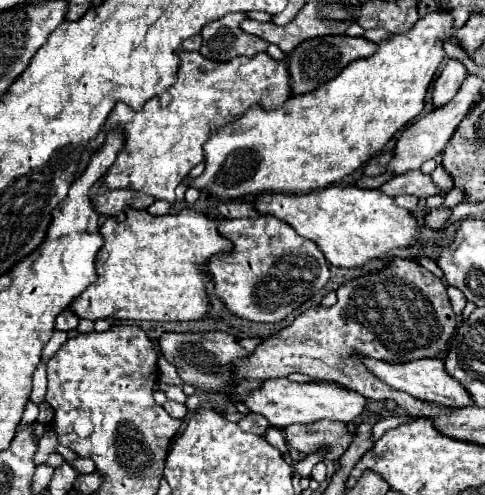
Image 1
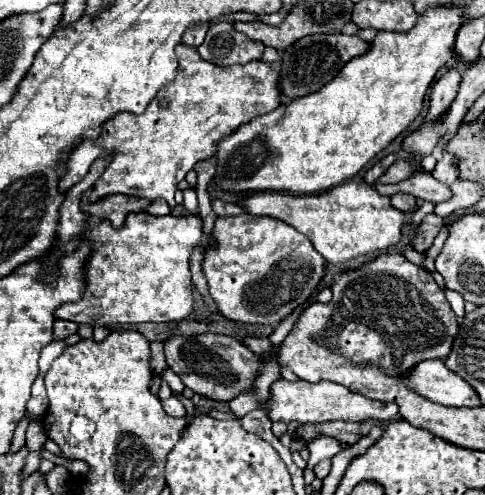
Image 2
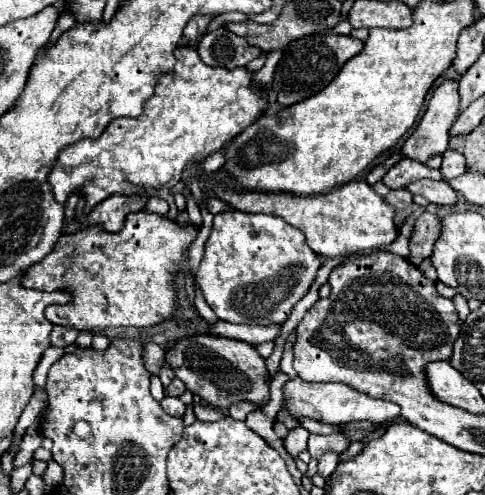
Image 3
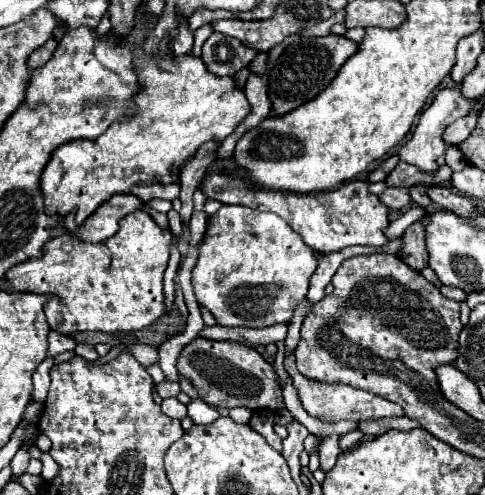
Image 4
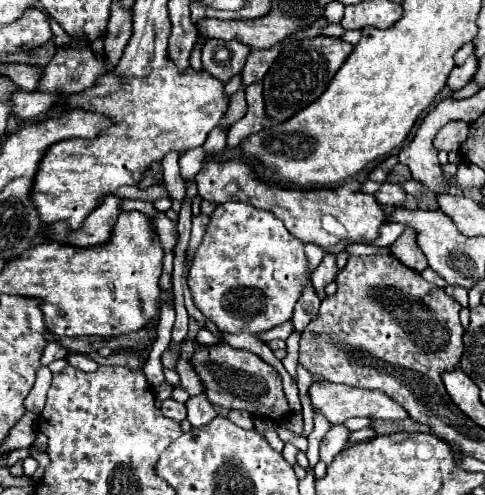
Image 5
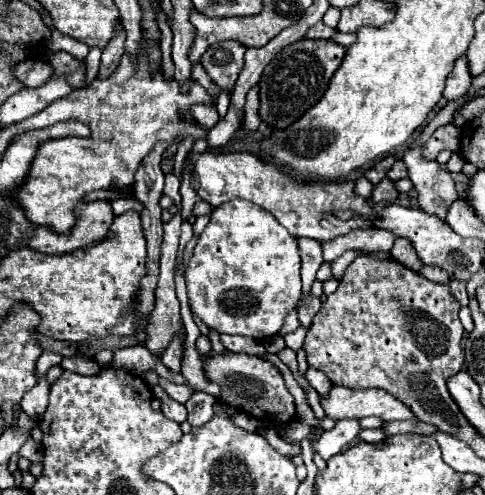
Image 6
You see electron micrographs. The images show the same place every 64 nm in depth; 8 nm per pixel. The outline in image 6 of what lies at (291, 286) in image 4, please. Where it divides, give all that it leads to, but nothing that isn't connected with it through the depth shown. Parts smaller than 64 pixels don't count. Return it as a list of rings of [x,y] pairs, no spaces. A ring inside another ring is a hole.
[[[230,200],[220,204],[210,214],[210,222],[202,232],[194,254],[186,270],[186,286],[190,308],[220,334],[242,334],[256,340],[272,338],[284,324],[288,312],[296,306],[302,296],[300,284],[302,258],[298,250],[298,240],[288,234],[286,228],[264,208],[248,200]]]

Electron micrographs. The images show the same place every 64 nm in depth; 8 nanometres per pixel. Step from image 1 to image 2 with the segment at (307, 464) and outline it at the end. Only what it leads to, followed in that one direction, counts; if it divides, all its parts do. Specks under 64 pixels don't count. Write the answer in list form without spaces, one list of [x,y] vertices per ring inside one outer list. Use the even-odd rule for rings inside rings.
[[[320,436],[320,438],[316,438],[316,440],[308,446],[308,450],[310,450],[310,460],[308,460],[308,466],[306,466],[306,468],[314,468],[320,460],[332,458],[332,456],[340,450],[340,444],[338,444],[338,440],[334,440],[334,438]]]

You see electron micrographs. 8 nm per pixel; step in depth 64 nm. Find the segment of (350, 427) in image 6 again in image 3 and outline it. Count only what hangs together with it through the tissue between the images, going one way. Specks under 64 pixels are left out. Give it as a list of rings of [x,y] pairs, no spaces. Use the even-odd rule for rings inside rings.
[[[324,454],[324,456],[318,460],[318,474],[320,474],[322,478],[328,478],[328,476],[334,472],[336,464],[338,464],[338,454]]]

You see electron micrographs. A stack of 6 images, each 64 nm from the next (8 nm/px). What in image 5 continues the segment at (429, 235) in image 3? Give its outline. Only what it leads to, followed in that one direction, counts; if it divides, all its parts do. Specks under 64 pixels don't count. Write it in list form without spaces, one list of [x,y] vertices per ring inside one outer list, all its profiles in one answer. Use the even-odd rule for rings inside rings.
[[[406,228],[404,234],[392,244],[392,254],[402,264],[406,264],[408,268],[412,268],[416,272],[422,272],[428,266],[424,260],[424,254],[420,252],[420,248],[416,244],[416,232],[412,232],[412,228]]]

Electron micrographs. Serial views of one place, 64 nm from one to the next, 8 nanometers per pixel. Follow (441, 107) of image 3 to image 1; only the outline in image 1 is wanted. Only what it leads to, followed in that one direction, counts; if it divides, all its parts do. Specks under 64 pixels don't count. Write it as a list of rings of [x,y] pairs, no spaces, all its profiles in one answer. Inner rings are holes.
[[[450,58],[442,74],[434,82],[434,106],[444,106],[446,102],[450,102],[460,90],[460,84],[464,82],[466,76],[468,76],[468,70],[464,62],[458,58]]]

